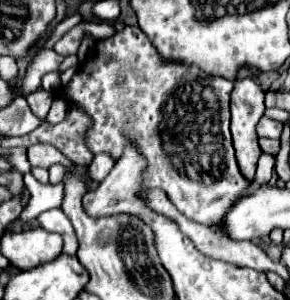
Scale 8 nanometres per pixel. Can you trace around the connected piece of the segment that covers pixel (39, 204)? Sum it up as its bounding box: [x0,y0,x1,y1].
[19,174,63,224]

